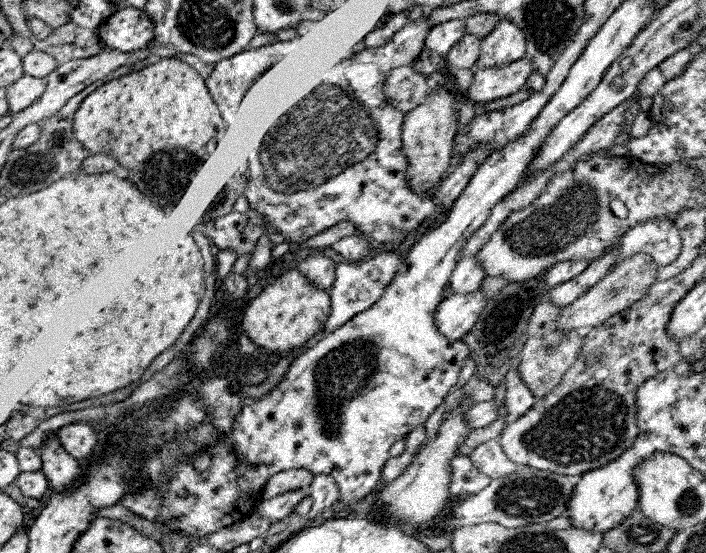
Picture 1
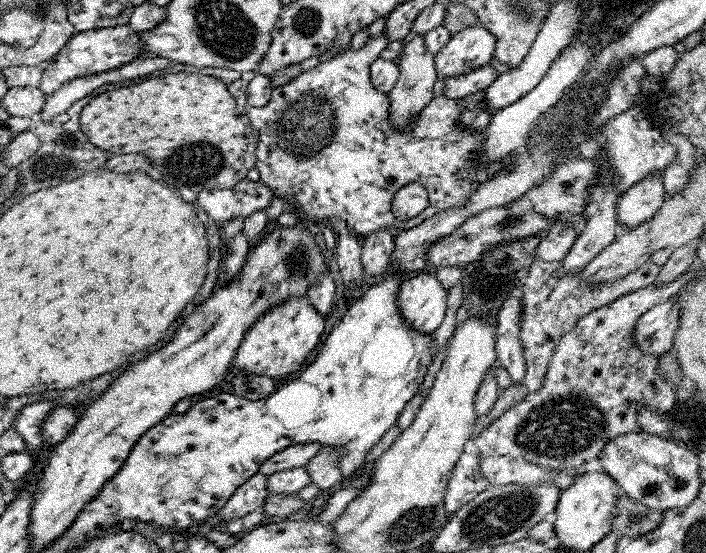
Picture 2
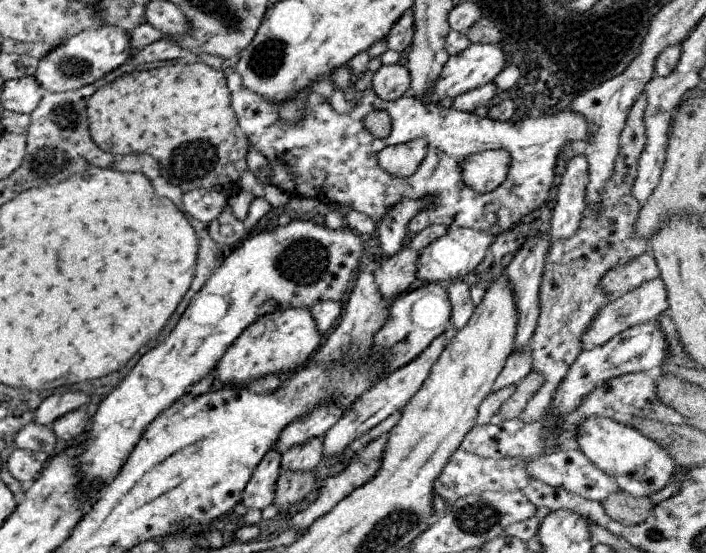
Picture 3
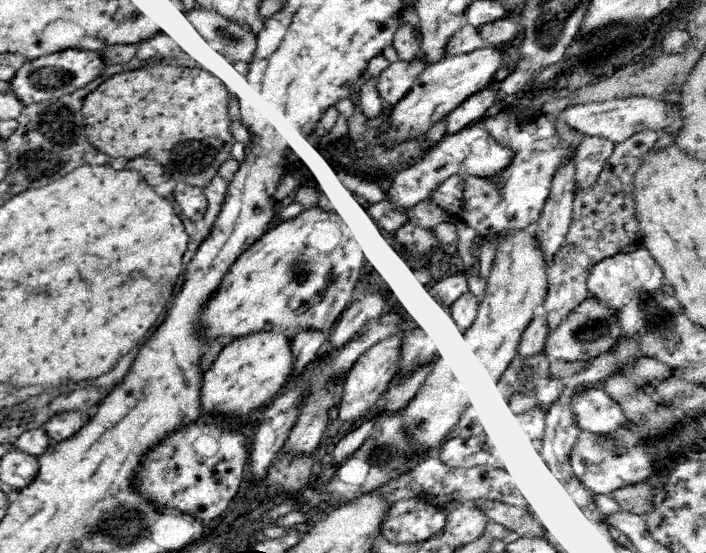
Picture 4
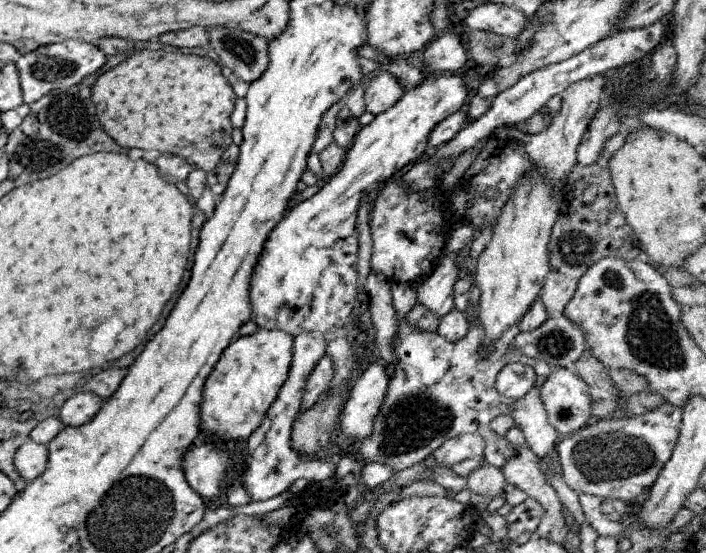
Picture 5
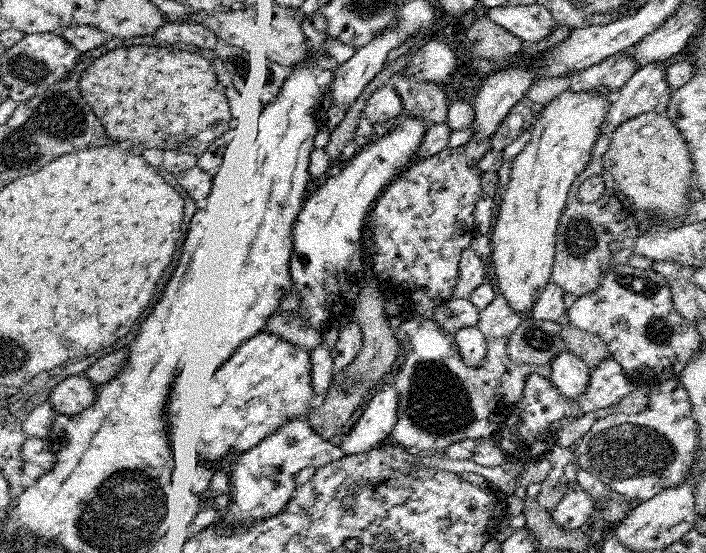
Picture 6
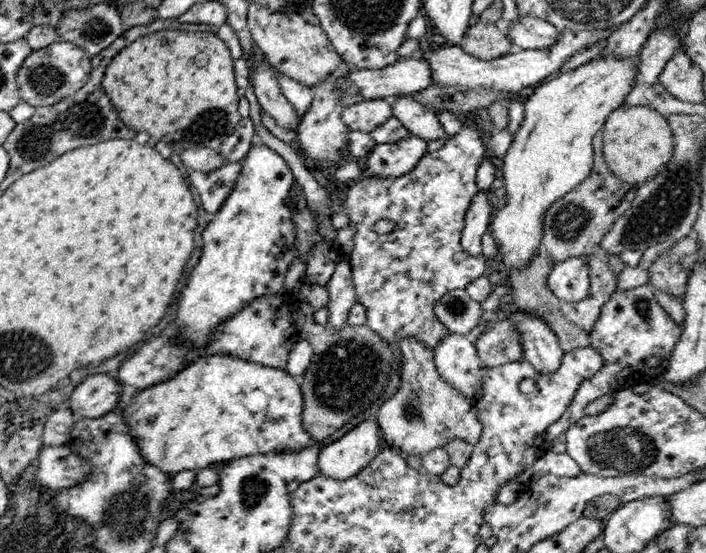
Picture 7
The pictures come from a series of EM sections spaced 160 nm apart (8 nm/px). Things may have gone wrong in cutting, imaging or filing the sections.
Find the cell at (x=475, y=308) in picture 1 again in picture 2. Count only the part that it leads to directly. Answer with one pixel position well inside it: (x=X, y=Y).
(x=421, y=300)

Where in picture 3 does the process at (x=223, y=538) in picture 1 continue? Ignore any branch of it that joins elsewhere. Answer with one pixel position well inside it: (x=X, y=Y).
(x=258, y=495)

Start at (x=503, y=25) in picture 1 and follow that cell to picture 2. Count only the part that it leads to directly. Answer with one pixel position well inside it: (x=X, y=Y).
(x=470, y=49)

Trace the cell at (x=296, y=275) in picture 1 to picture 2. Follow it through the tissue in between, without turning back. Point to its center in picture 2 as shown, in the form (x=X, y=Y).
(x=276, y=347)

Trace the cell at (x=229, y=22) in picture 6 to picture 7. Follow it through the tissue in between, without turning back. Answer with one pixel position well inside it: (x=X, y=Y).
(x=301, y=52)

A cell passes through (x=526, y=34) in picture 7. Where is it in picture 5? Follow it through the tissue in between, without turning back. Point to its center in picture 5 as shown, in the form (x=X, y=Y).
(x=499, y=19)

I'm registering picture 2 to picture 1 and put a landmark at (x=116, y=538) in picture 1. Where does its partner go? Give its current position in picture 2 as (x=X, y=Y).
(x=98, y=528)

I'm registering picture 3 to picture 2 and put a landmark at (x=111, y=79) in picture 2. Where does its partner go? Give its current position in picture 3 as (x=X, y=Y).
(x=114, y=73)

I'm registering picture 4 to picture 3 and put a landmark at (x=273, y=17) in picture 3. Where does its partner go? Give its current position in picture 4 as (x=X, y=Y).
(x=277, y=14)

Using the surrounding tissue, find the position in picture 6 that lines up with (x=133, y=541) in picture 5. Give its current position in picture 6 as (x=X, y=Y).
(x=125, y=540)

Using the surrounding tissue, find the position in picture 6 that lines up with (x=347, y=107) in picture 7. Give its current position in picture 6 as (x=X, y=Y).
(x=358, y=114)

